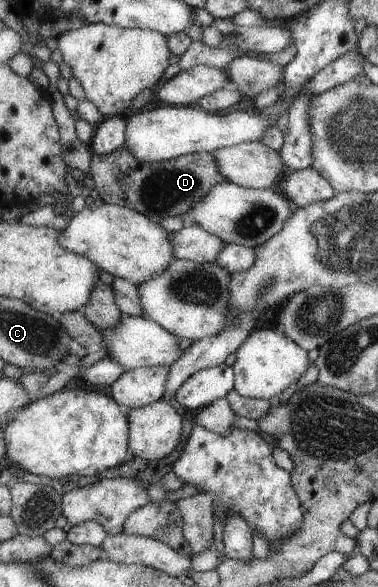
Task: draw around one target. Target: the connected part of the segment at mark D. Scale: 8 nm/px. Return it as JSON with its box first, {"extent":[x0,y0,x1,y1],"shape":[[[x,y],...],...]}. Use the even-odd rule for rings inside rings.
{"extent":[90,145,227,222],"shape":[[[124,145],[111,155],[92,155],[90,165],[91,185],[99,190],[105,203],[134,208],[149,219],[161,222],[165,217],[183,215],[195,203],[202,202],[215,186],[227,182],[219,173],[215,156],[209,153],[192,153],[177,159],[143,163]]]}

